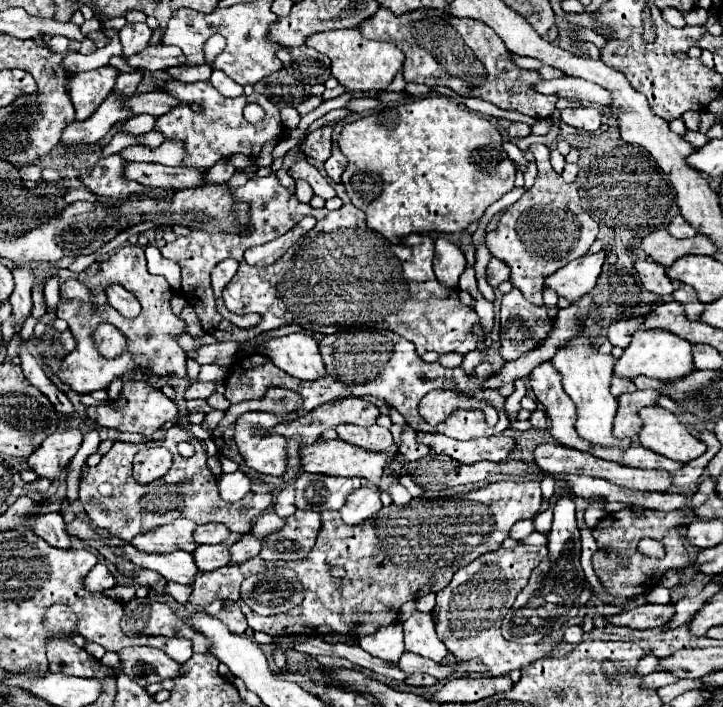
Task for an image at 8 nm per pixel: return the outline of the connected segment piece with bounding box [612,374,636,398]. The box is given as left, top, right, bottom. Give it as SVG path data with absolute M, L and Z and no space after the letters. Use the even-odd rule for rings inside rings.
M612 376L612 384L616 384L616 398L618 396L622 396L624 392L634 392L636 390L636 386L632 384L632 380L628 380L628 378L620 378L620 376Z

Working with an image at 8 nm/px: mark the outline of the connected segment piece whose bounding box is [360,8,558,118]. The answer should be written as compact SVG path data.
M380 8L364 26L362 34L372 40L394 42L406 56L404 80L428 86L446 86L456 94L482 98L502 110L516 110L532 118L550 118L556 110L556 94L540 94L534 86L542 80L536 70L526 70L514 64L510 50L500 36L472 18L456 18L434 8L420 8L402 16Z

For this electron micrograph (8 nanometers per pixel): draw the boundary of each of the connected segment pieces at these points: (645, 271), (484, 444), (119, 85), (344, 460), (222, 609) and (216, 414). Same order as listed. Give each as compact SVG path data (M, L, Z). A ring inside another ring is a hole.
M638 260L634 268L636 268L636 272L638 272L638 276L640 276L640 280L648 292L672 294L674 290L680 288L680 282L668 278L666 268L652 262L652 260Z
M418 432L418 442L430 446L432 454L446 454L462 464L472 464L478 460L502 462L516 444L516 440L508 436L488 436L462 442L448 438L444 434L428 434L428 432Z
M130 72L130 74L120 74L116 80L116 86L112 90L114 96L132 96L136 92L136 86L140 84L142 74L140 72Z
M330 440L330 442L314 442L312 446L304 446L300 450L302 454L302 468L306 472L316 472L316 474L328 474L328 476L358 476L374 486L380 484L380 478L384 474L384 466L388 464L388 452L372 452L360 446L354 446L346 440Z
M216 600L204 610L208 610L208 614L216 614L216 618L220 618L234 634L244 634L248 628L246 616L240 610L240 604L234 600Z
M212 410L204 417L203 421L201 422L201 425L207 431L212 430L212 428L215 428L217 426L217 424L224 417L224 415L225 412L223 411Z

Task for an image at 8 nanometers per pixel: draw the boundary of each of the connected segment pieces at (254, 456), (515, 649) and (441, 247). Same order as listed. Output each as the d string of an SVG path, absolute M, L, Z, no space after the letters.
M244 412L236 420L234 432L234 442L246 466L270 476L282 476L288 468L288 440L280 434L260 434L260 430L278 422L284 422L284 418L276 418L264 412Z
M518 544L516 548L500 548L494 552L486 552L468 566L456 570L448 588L436 592L436 606L432 610L438 638L446 644L448 652L456 656L458 662L478 660L486 666L488 676L502 676L512 670L524 670L532 666L540 658L550 658L558 650L556 642L548 638L538 644L510 644L502 632L502 622L488 622L488 620L502 620L506 610L510 608L518 596L518 592L528 584L532 570L544 560L548 554L546 546L528 546Z
M444 238L436 240L436 256L434 256L434 274L444 286L458 286L458 278L466 268L464 252L458 244L452 244Z

